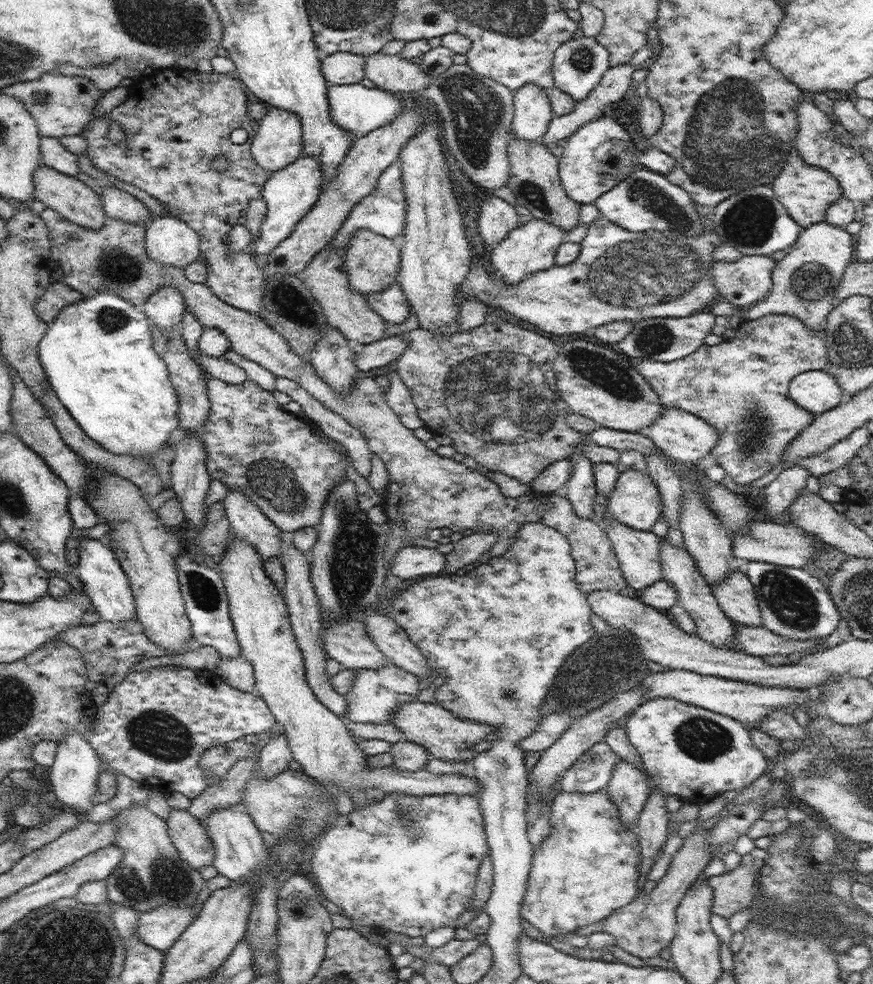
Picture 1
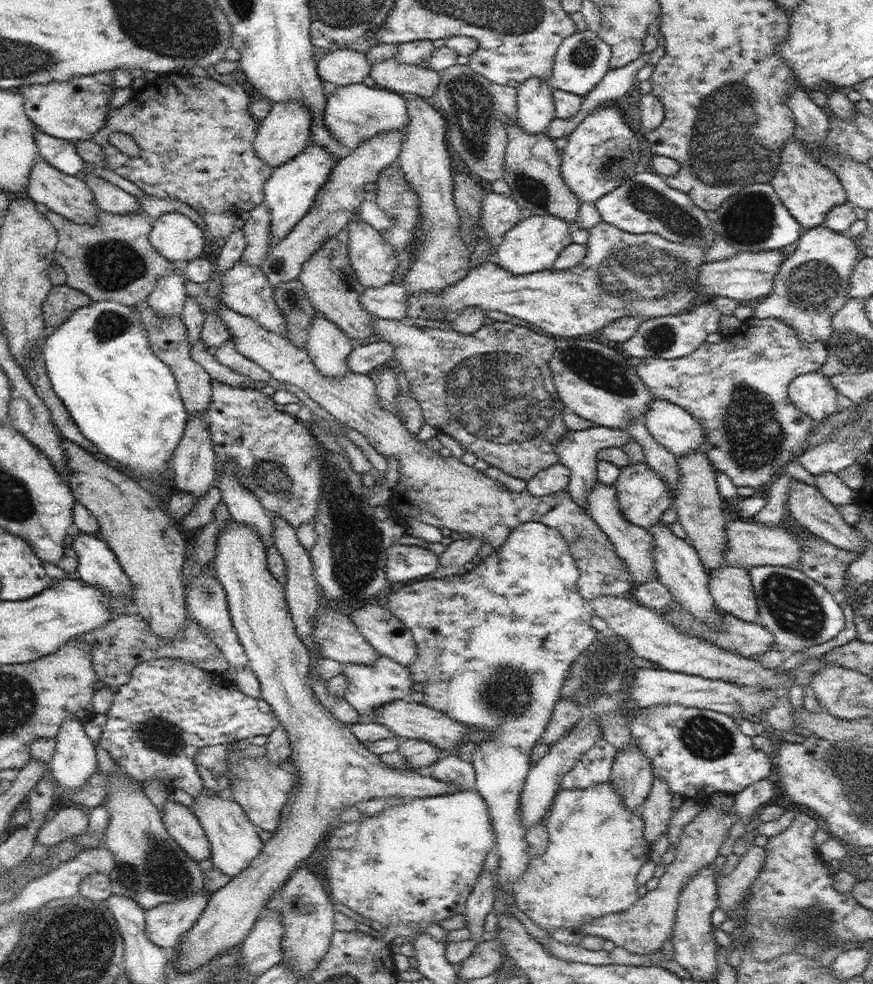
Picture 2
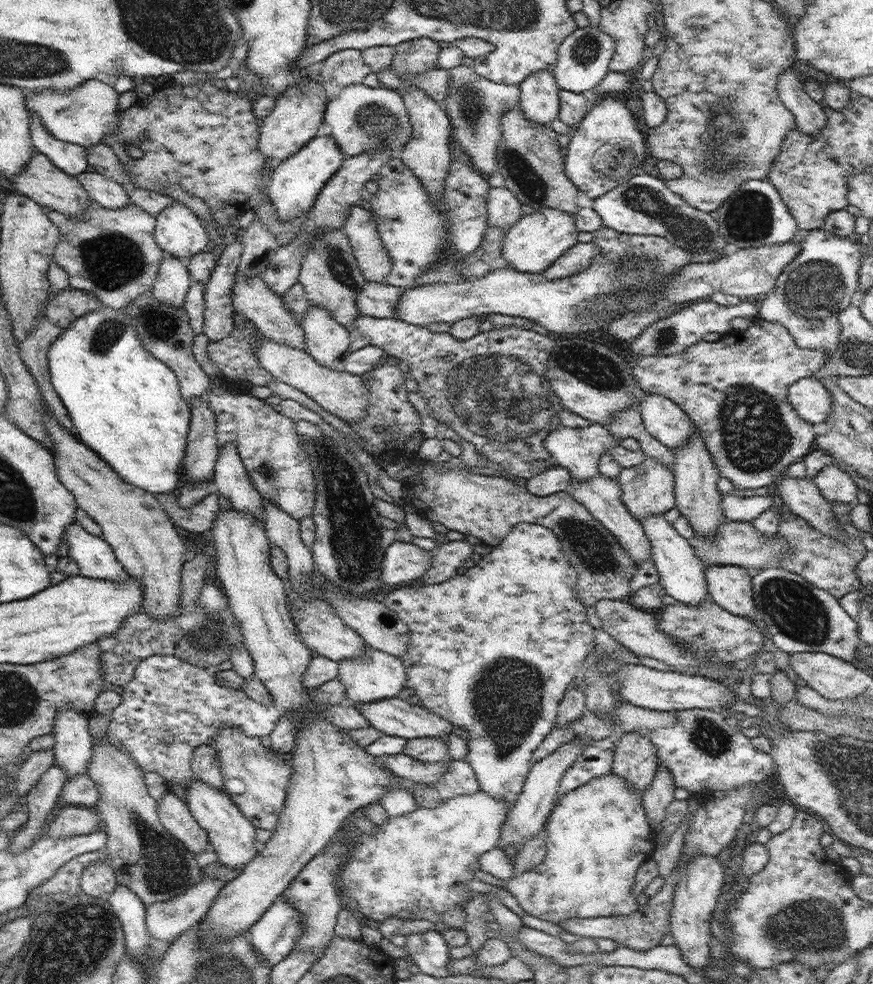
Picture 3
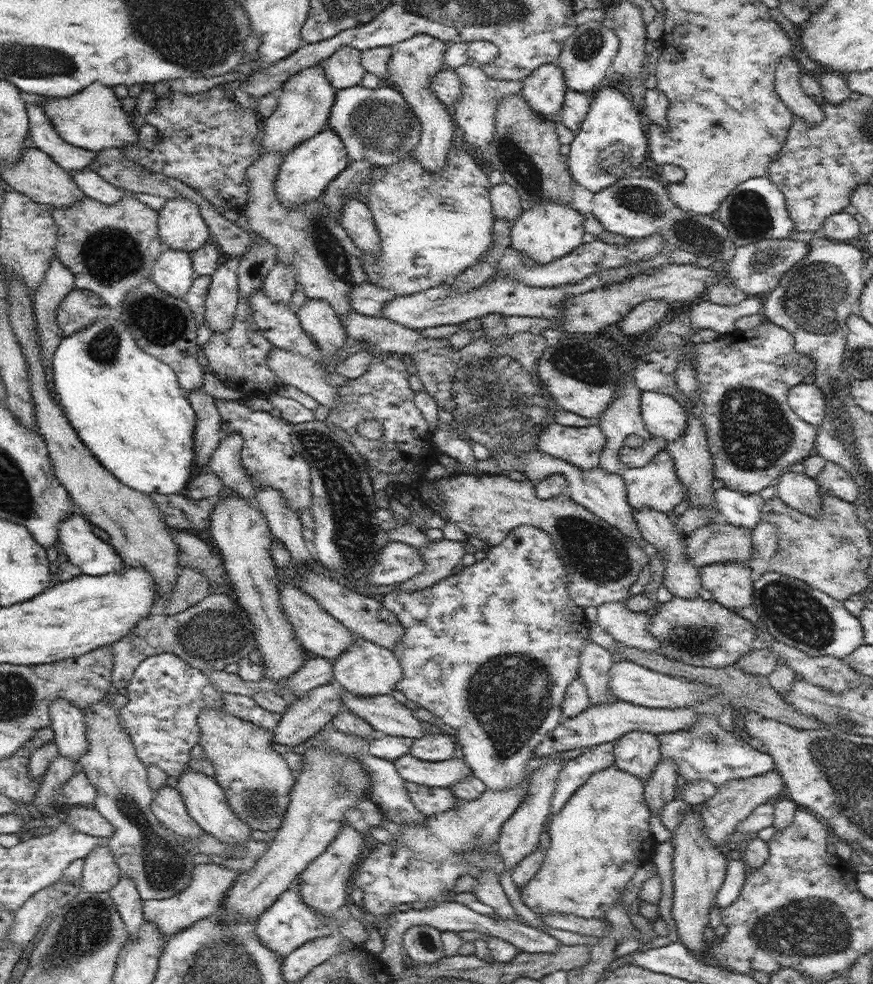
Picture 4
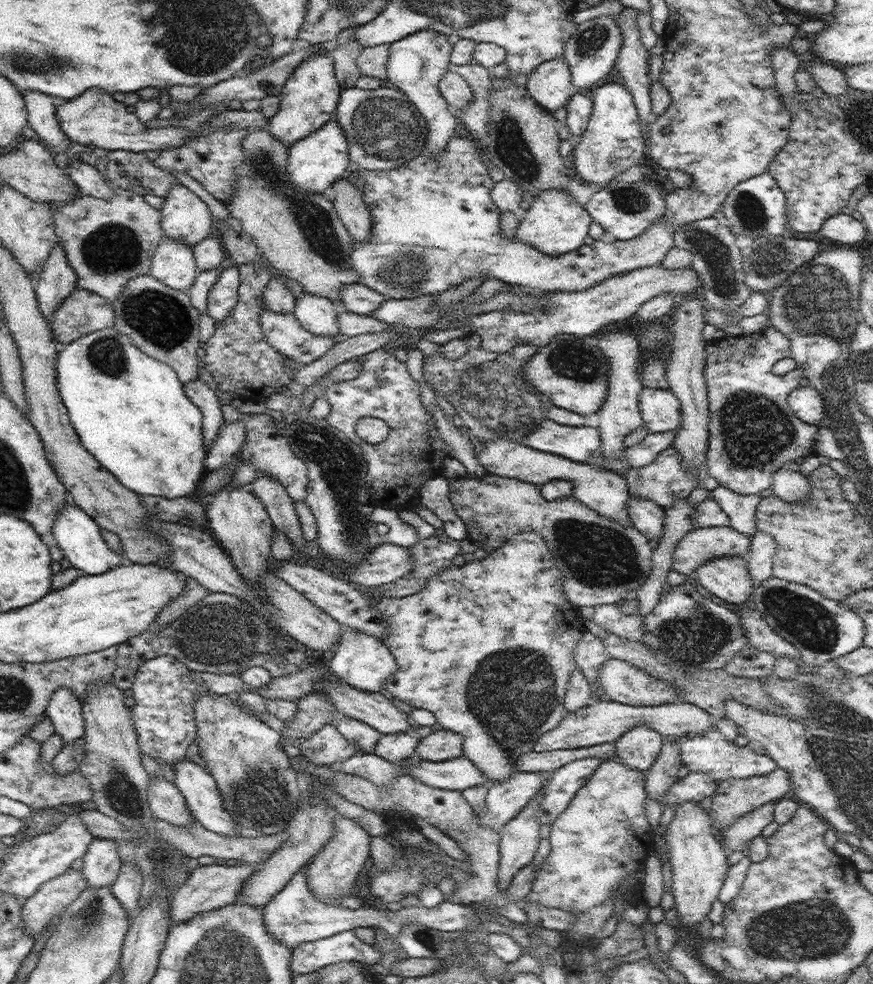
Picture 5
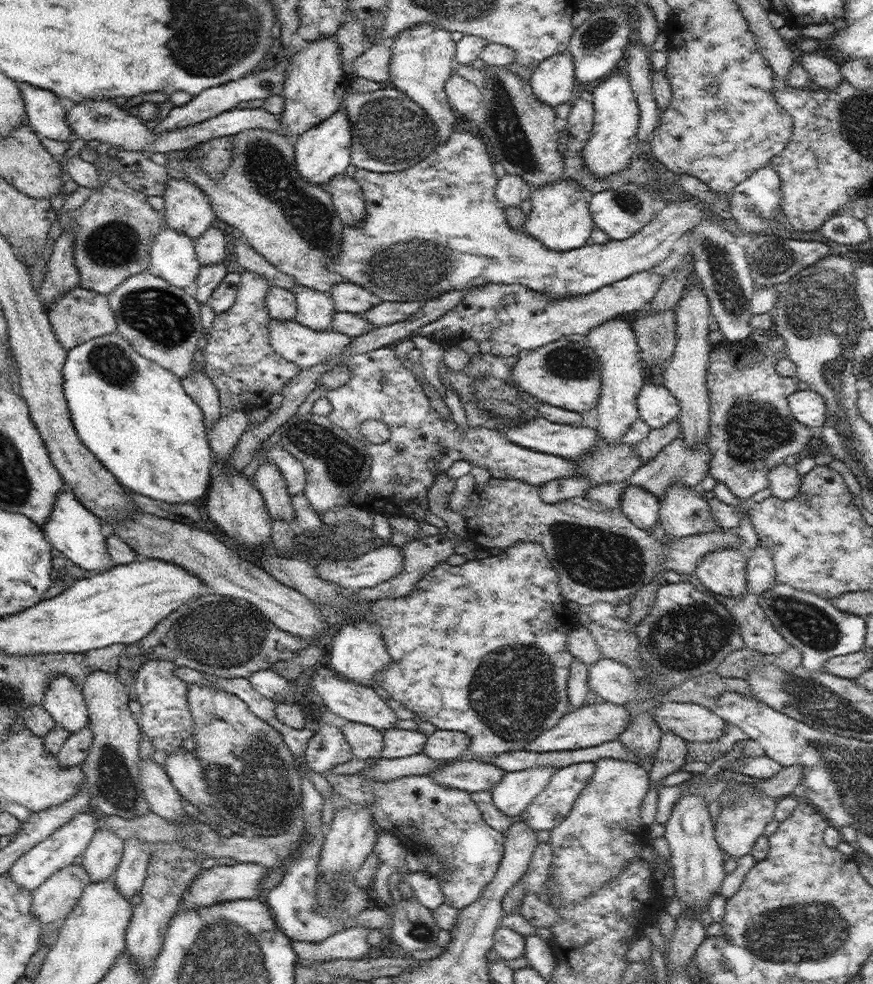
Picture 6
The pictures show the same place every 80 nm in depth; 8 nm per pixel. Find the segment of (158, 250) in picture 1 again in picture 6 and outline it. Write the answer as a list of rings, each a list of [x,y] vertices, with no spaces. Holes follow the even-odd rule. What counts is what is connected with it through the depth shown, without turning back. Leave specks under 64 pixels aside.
[[[170,179],[163,197],[164,224],[196,241],[217,218],[204,192],[190,182]]]

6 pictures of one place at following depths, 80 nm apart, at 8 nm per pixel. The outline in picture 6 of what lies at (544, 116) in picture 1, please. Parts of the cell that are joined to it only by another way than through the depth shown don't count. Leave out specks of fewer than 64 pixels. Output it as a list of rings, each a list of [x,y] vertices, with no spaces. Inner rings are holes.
[[[568,52],[552,55],[533,69],[531,79],[535,95],[551,107],[571,101],[576,90],[576,59]]]

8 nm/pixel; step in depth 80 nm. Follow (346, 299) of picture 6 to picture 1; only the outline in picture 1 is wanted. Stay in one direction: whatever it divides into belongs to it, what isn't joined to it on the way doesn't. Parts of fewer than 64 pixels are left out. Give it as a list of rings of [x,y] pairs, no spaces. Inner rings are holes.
[[[396,281],[387,289],[382,289],[380,292],[371,292],[367,296],[367,301],[370,308],[382,316],[387,324],[400,325],[412,315],[411,304],[408,302],[401,284]]]

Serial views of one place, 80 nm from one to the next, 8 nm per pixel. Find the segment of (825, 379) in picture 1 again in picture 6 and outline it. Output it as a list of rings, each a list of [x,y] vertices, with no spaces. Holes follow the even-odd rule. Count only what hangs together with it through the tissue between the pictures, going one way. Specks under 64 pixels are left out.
[[[798,390],[788,399],[791,415],[804,426],[823,426],[827,404],[822,395],[813,390]]]

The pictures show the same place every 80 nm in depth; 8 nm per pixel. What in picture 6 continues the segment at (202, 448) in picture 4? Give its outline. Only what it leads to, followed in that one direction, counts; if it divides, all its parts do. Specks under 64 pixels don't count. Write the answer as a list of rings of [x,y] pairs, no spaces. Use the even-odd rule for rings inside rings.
[[[195,367],[181,379],[181,383],[186,394],[203,410],[203,421],[209,433],[212,425],[225,411],[219,400],[219,390],[206,373],[196,370]]]

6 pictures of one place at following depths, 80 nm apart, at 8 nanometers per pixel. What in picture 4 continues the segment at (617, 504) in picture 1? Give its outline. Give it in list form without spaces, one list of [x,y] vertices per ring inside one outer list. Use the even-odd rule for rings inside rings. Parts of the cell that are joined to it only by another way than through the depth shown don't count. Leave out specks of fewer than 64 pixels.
[[[666,451],[654,455],[652,460],[642,468],[622,467],[620,476],[625,480],[627,499],[634,510],[650,507],[667,513],[687,496],[687,488],[679,481],[671,454]]]

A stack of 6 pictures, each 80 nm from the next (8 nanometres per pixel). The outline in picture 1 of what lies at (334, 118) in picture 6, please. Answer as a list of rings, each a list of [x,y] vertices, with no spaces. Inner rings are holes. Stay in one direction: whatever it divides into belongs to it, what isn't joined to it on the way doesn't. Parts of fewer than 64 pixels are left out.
[[[302,155],[292,164],[273,173],[273,176],[264,184],[261,193],[268,211],[264,217],[258,239],[250,244],[250,253],[270,254],[275,251],[278,244],[290,237],[294,227],[314,208],[314,204],[321,196],[322,171],[321,164],[315,156]]]

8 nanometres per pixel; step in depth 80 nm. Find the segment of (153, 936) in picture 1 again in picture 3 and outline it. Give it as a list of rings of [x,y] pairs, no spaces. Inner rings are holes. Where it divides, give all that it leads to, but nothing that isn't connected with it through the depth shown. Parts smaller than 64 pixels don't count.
[[[203,869],[201,872],[201,879],[194,885],[192,888],[189,888],[184,894],[180,896],[175,896],[173,899],[168,899],[165,901],[158,901],[154,904],[145,905],[145,923],[147,929],[149,930],[150,936],[154,936],[158,938],[158,940],[162,940],[168,942],[170,944],[176,942],[176,939],[187,930],[198,929],[201,926],[201,922],[203,921],[203,917],[208,914],[207,910],[210,910],[214,899],[218,896],[218,893],[222,888],[224,888],[225,882],[218,878],[205,878],[202,877]]]

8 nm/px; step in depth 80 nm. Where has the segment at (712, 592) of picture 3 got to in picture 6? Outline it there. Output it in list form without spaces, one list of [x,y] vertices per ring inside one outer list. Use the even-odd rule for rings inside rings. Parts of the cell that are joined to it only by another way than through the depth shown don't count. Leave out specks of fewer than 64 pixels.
[[[725,548],[705,554],[695,575],[716,595],[741,597],[747,592],[747,552],[742,548]]]

